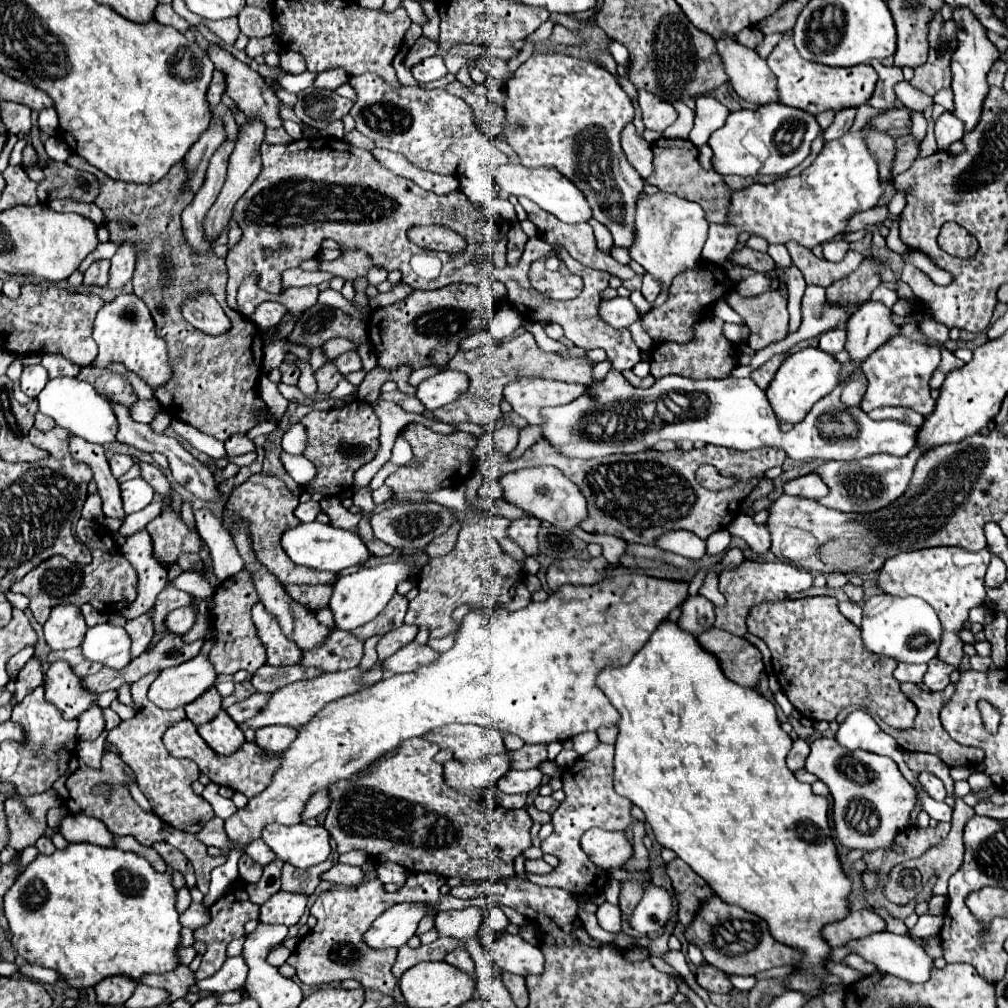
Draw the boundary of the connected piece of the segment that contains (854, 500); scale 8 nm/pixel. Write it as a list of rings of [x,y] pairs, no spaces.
[[[915,447],[907,457],[895,457],[895,455],[871,455],[857,461],[827,461],[819,465],[813,473],[817,473],[823,483],[829,487],[829,495],[817,499],[819,505],[841,511],[841,513],[873,513],[879,511],[897,497],[901,497],[907,491],[907,485],[911,481],[913,469],[917,459],[925,451]]]

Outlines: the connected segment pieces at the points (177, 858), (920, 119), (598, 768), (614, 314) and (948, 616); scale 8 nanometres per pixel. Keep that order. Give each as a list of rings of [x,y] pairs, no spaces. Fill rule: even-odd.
[[[157,843],[153,849],[161,855],[161,859],[167,863],[169,869],[179,871],[179,873],[185,875],[189,889],[197,887],[197,883],[195,883],[195,873],[193,873],[193,869],[191,869],[191,863],[187,863],[187,859],[183,857],[181,851],[177,851],[175,847],[171,847],[171,845],[167,845],[167,843]]]
[[[909,109],[912,115],[912,126],[911,131],[917,140],[923,140],[926,136],[927,131],[927,121],[923,116],[923,112]]]
[[[605,743],[597,745],[585,757],[581,757],[569,771],[565,771],[563,791],[567,797],[553,813],[553,833],[541,843],[543,853],[551,853],[559,857],[561,865],[547,875],[539,875],[537,879],[535,874],[527,873],[527,878],[535,885],[561,887],[575,895],[601,893],[607,883],[607,873],[591,865],[589,857],[583,853],[579,845],[579,839],[591,827],[599,827],[605,831],[623,831],[633,821],[629,813],[633,803],[627,797],[617,795],[613,789],[613,745],[605,745]]]
[[[615,297],[611,301],[601,301],[599,315],[603,317],[603,321],[613,325],[615,329],[629,327],[639,317],[635,311],[635,305],[627,297]]]
[[[931,547],[931,549],[919,549],[919,551],[907,551],[897,553],[889,557],[883,567],[879,569],[877,587],[893,597],[907,597],[915,595],[927,601],[941,625],[943,625],[943,641],[939,645],[937,659],[953,665],[961,671],[961,659],[965,655],[963,641],[959,637],[959,631],[963,629],[965,621],[969,619],[969,611],[985,601],[985,587],[983,577],[989,567],[989,551],[967,551],[961,547]]]

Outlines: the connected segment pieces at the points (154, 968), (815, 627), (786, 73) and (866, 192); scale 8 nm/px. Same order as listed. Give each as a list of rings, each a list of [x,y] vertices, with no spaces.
[[[71,843],[53,855],[39,855],[5,893],[5,915],[13,931],[15,951],[29,963],[59,971],[59,979],[73,989],[87,989],[105,977],[125,975],[141,981],[147,973],[177,969],[181,923],[175,909],[177,891],[171,873],[157,873],[143,857],[117,847]]]
[[[805,597],[795,601],[783,599],[779,603],[763,603],[757,609],[753,607],[747,617],[747,627],[749,633],[761,637],[767,643],[781,691],[789,697],[795,709],[805,713],[809,719],[833,721],[843,707],[865,705],[869,711],[877,713],[885,723],[897,729],[907,729],[913,725],[917,707],[903,695],[899,681],[893,677],[897,661],[891,661],[889,657],[875,657],[875,653],[867,653],[867,649],[863,649],[859,629],[839,613],[835,597]]]
[[[783,33],[783,41],[767,57],[767,65],[779,81],[779,85],[777,85],[779,101],[789,107],[803,109],[811,115],[819,115],[823,111],[837,113],[839,109],[861,107],[871,99],[871,93],[877,83],[877,73],[871,65],[857,65],[857,67],[843,69],[843,67],[827,67],[827,65],[805,61],[797,53],[793,39],[787,37],[785,33]]]
[[[845,133],[843,137],[825,143],[823,151],[819,157],[803,169],[799,175],[789,175],[783,179],[777,179],[773,183],[753,183],[741,191],[735,191],[731,197],[731,207],[729,207],[729,223],[727,225],[709,225],[709,239],[703,247],[703,259],[715,265],[723,265],[725,257],[735,249],[737,245],[737,235],[743,231],[751,231],[769,243],[787,243],[787,241],[797,241],[803,247],[815,247],[819,243],[831,241],[833,237],[841,235],[847,221],[859,213],[875,207],[883,195],[881,181],[879,181],[879,167],[877,159],[869,153],[867,141],[861,133]]]

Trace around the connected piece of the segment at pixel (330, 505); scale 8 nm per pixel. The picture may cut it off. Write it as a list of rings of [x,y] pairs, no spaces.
[[[325,497],[325,499],[321,501],[321,509],[329,515],[331,525],[335,525],[335,527],[339,527],[339,529],[349,529],[349,531],[355,531],[357,523],[359,523],[361,517],[363,517],[363,513],[353,515],[351,511],[347,511],[347,509],[339,503],[337,497]]]

